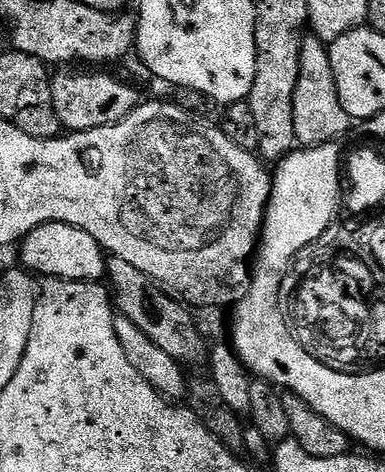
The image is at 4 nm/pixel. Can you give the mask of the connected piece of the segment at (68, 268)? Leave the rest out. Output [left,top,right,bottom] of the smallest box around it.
[21,222,108,283]

